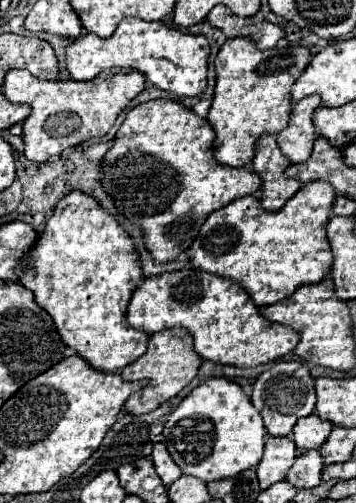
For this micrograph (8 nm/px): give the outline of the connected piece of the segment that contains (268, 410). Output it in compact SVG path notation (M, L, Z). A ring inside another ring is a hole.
M278 362L270 370L262 372L254 382L252 404L264 418L264 426L270 436L286 436L298 418L310 416L316 404L314 380L310 378L308 366L302 362Z

